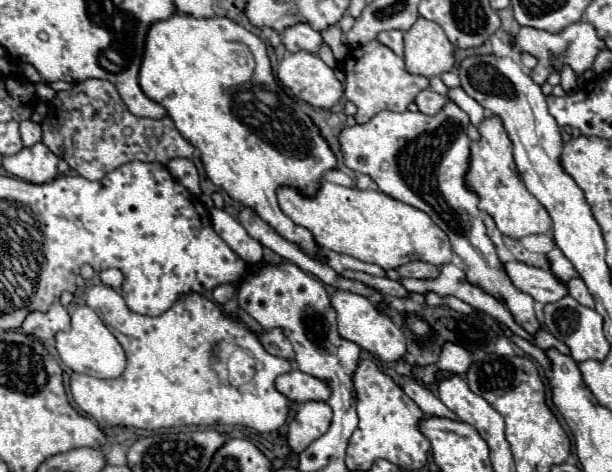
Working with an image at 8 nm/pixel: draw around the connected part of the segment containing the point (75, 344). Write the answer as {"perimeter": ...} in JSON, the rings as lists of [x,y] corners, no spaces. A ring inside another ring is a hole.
{"perimeter":[[[80,305],[72,313],[72,327],[68,331],[56,333],[56,351],[66,367],[70,367],[76,373],[92,375],[92,377],[120,377],[126,367],[126,355],[118,339],[108,331],[108,327],[102,323],[102,319],[86,305]]]}

